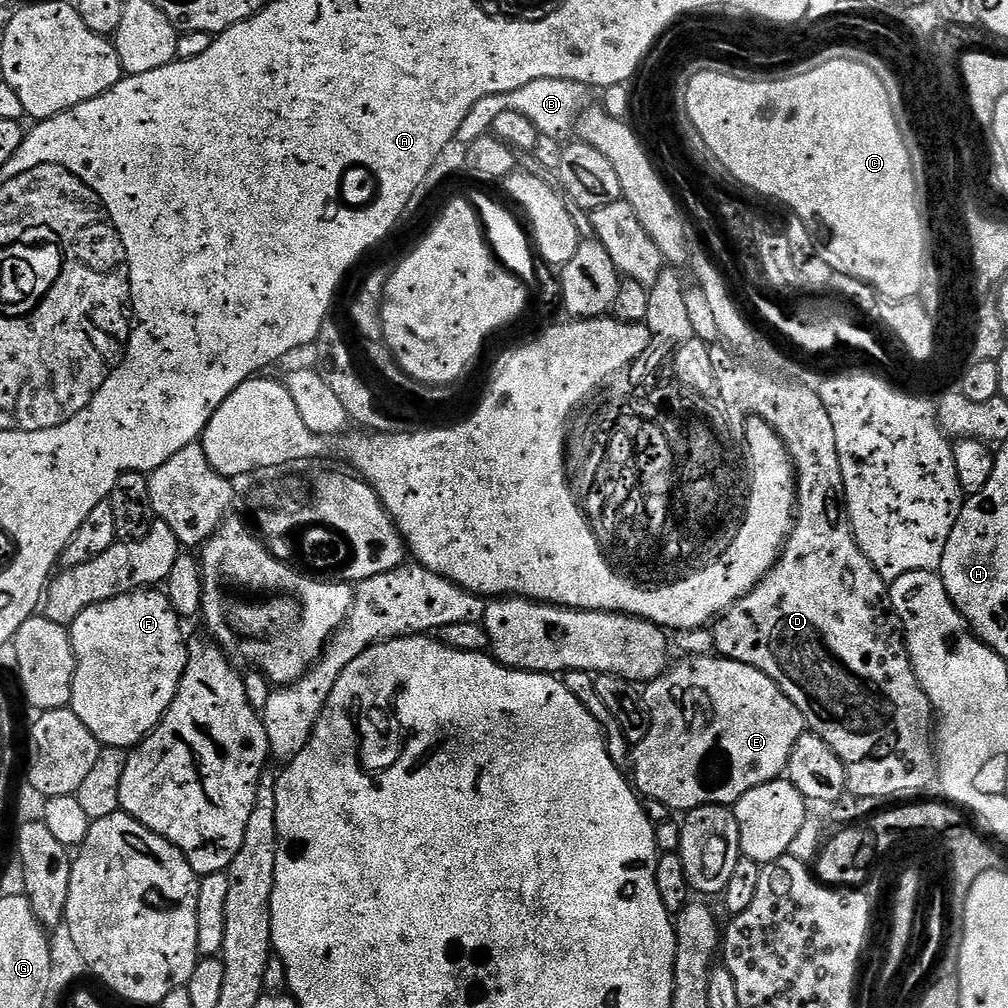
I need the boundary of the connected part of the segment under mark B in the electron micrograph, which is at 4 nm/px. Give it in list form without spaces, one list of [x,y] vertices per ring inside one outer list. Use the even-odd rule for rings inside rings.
[[[542,78],[522,86],[522,90],[514,90],[506,94],[494,94],[490,98],[482,98],[470,106],[470,112],[458,126],[458,134],[455,143],[467,146],[475,142],[480,136],[485,135],[491,129],[494,118],[502,114],[502,110],[515,110],[517,114],[523,114],[530,118],[541,136],[554,136],[564,138],[567,132],[571,133],[576,126],[576,120],[585,108],[589,107],[590,89],[587,84],[559,80],[558,78]]]

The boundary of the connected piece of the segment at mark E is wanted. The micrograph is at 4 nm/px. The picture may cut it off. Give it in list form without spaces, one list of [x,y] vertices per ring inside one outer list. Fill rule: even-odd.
[[[719,654],[685,655],[643,689],[645,705],[652,712],[650,734],[635,745],[630,756],[630,776],[641,797],[658,798],[670,810],[687,814],[707,804],[735,805],[754,786],[777,779],[787,769],[788,759],[806,725],[798,706],[782,694],[769,676],[754,666],[725,660]]]

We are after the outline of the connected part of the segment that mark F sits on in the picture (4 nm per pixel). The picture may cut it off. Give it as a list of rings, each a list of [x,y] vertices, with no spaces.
[[[160,590],[127,592],[113,600],[90,606],[70,626],[76,673],[72,683],[72,712],[82,718],[86,730],[105,748],[131,750],[145,740],[168,712],[178,694],[188,661],[186,636],[180,633],[180,617]]]

